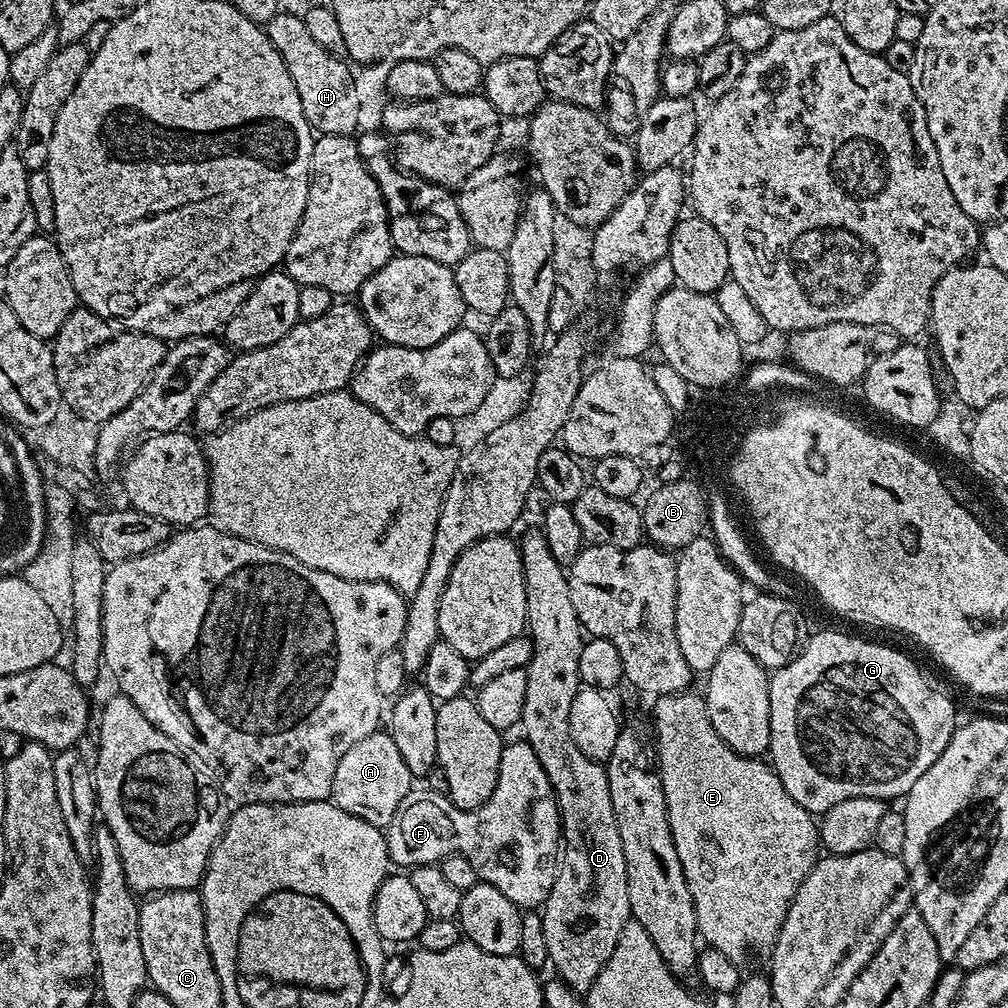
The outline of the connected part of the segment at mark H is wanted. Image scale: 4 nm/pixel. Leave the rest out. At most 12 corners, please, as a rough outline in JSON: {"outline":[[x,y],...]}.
{"outline":[[303,19],[266,21],[313,133],[352,136],[361,97],[349,61]]}

